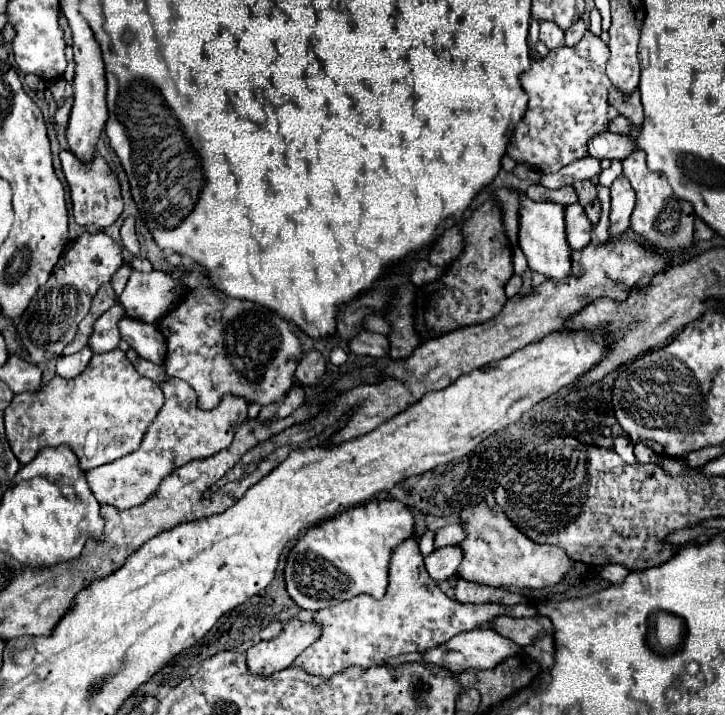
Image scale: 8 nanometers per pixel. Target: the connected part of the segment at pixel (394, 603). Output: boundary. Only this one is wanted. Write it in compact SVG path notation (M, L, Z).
M409 538L401 542L389 562L389 586L381 600L359 594L343 604L333 608L323 608L315 614L315 622L323 626L321 638L311 644L301 656L297 656L295 666L303 666L313 676L333 676L335 672L361 666L369 668L371 664L383 664L385 658L407 654L407 652L423 652L433 646L441 646L453 636L473 630L475 626L489 624L493 616L535 616L535 606L521 602L511 608L503 608L499 604L459 604L457 600L447 598L439 586L427 576L423 568L423 556L419 552L417 538Z

